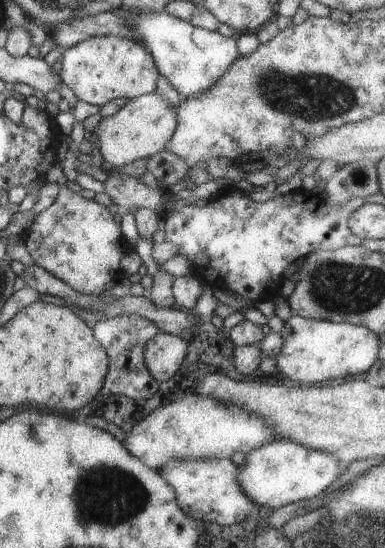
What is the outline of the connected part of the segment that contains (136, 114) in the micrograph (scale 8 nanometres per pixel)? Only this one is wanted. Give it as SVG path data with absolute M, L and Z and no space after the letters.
M157 93L132 98L115 116L102 118L97 131L104 170L120 169L134 160L143 160L165 149L177 130L176 111Z

